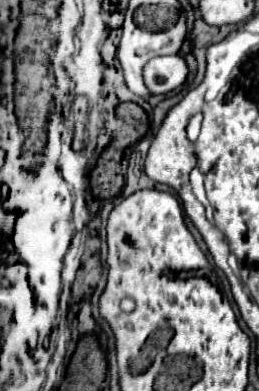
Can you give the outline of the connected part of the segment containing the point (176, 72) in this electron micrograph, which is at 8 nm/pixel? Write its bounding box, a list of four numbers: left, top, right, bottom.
[143,56,187,94]

